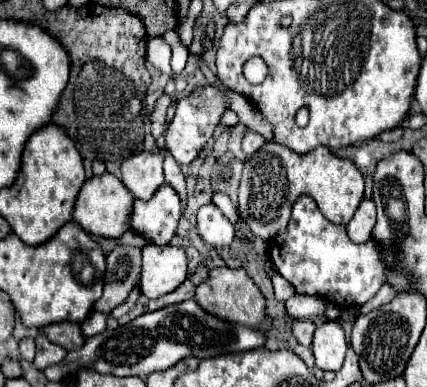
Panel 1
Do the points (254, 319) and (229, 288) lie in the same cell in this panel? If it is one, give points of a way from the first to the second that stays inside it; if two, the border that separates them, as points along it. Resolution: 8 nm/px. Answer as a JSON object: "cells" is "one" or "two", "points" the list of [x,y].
{"cells":"one","points":[[244,303]]}

